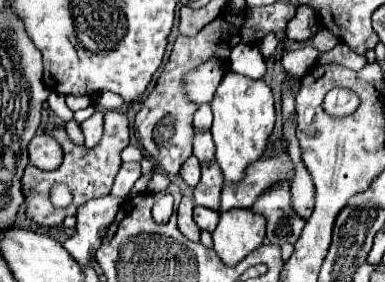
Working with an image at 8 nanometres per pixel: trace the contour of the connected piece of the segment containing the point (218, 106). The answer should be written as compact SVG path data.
M226 72L210 108L214 112L212 138L216 144L216 162L226 180L240 180L244 168L258 160L266 148L268 136L274 128L274 98L264 80L250 80L248 76L238 76L236 72Z

